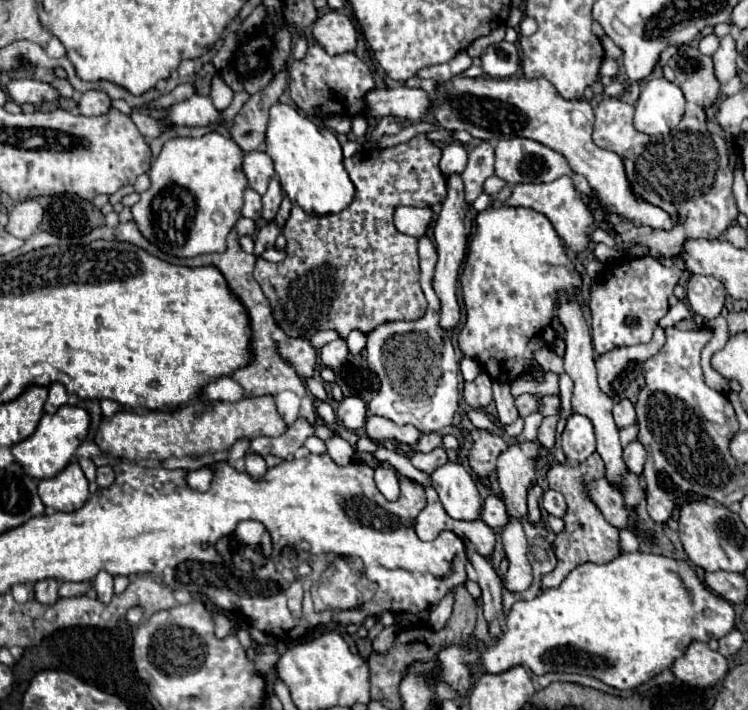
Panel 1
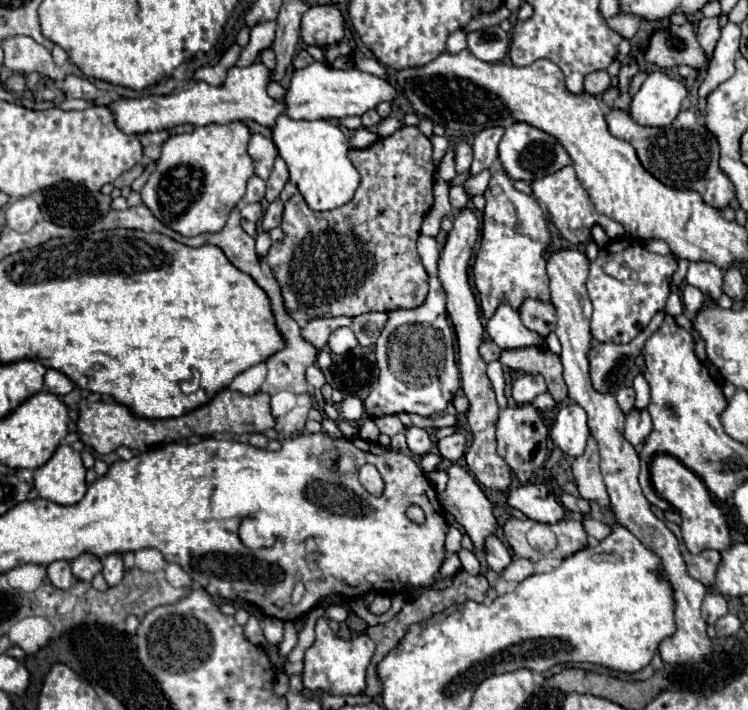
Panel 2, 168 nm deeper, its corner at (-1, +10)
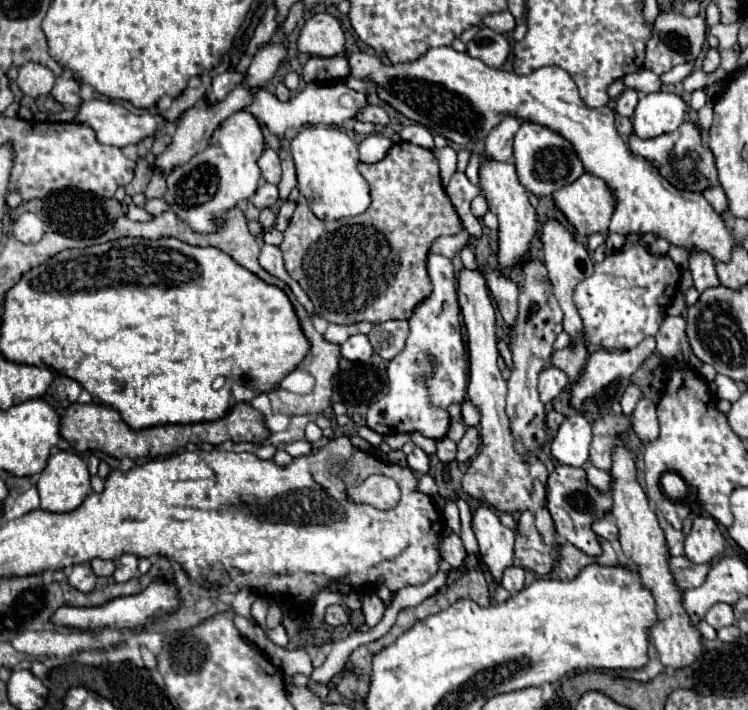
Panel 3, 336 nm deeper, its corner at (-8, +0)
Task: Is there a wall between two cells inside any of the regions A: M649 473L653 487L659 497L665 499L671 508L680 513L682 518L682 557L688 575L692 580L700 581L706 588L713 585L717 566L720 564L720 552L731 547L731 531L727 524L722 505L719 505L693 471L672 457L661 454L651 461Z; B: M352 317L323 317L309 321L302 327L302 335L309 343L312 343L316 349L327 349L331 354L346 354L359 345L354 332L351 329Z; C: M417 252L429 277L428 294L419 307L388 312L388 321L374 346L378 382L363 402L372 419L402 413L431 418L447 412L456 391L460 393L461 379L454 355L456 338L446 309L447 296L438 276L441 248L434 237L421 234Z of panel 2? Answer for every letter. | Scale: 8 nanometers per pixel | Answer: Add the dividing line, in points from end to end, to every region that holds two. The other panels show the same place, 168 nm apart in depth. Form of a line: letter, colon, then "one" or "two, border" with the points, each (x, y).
A: two, border (684, 549), (693, 553), (705, 549), (714, 549), (719, 552)
B: two, border (350, 326), (342, 325), (336, 328), (329, 335), (326, 348)
C: one

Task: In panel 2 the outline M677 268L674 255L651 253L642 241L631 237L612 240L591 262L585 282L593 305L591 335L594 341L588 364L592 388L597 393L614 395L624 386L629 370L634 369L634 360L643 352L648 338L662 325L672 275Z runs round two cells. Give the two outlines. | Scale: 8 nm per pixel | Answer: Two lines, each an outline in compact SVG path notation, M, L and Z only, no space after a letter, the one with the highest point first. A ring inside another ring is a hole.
M625 237L612 240L591 262L585 282L593 305L591 335L595 342L625 344L646 328L652 317L663 311L671 294L671 281L678 268L672 254L658 255L645 249L642 241Z
M664 312L656 313L648 326L629 343L595 342L588 353L589 375L597 393L615 394L624 386L629 370L634 369L636 358L643 347L662 325Z

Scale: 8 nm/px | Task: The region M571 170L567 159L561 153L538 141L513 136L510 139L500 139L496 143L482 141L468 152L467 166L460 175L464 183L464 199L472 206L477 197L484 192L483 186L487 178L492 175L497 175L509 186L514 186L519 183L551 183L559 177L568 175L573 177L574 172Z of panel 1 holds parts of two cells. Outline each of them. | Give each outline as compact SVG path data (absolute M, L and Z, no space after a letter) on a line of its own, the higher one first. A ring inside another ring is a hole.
M513 136L510 139L500 139L494 146L494 175L497 175L509 186L519 183L551 183L559 177L571 175L567 159L561 153L550 149L531 139Z
M482 141L468 152L467 166L460 175L464 183L464 199L470 206L484 192L487 178L494 175L494 146L495 143Z

